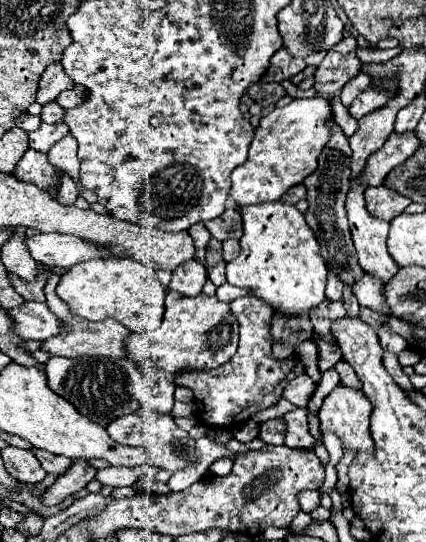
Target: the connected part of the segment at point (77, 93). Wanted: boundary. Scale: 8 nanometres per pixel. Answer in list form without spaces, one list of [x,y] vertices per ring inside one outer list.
[[[73,85],[73,89],[67,89],[67,91],[63,91],[63,95],[59,95],[57,103],[59,103],[63,109],[71,109],[71,107],[83,103],[85,95],[87,95],[87,89],[85,89],[85,87]]]

